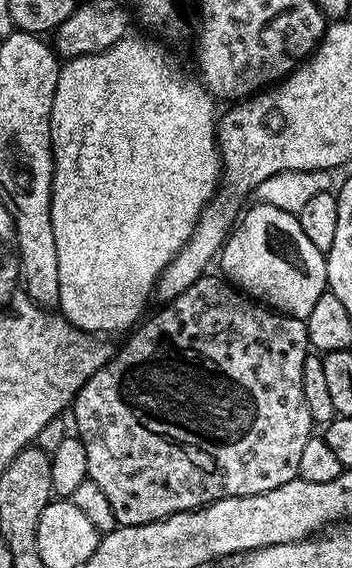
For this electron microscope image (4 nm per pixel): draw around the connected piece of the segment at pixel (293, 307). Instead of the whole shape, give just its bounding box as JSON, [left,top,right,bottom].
[218,201,328,320]

